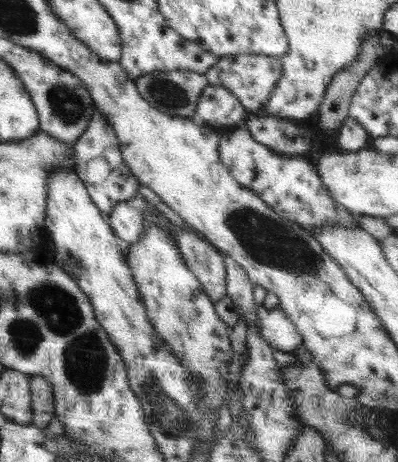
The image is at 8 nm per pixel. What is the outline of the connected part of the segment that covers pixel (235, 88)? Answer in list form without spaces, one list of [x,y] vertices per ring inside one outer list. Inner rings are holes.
[[[256,54],[221,57],[215,66],[204,72],[208,85],[223,86],[238,98],[238,102],[249,112],[258,112],[270,99],[270,93],[277,87],[282,76],[282,66],[278,57]]]

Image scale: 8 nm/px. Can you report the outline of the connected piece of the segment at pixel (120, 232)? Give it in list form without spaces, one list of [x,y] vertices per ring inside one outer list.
[[[138,196],[132,200],[120,202],[112,208],[112,212],[107,215],[107,222],[121,243],[136,244],[146,230],[144,216],[148,216],[150,212],[152,212],[150,204],[142,196]]]

